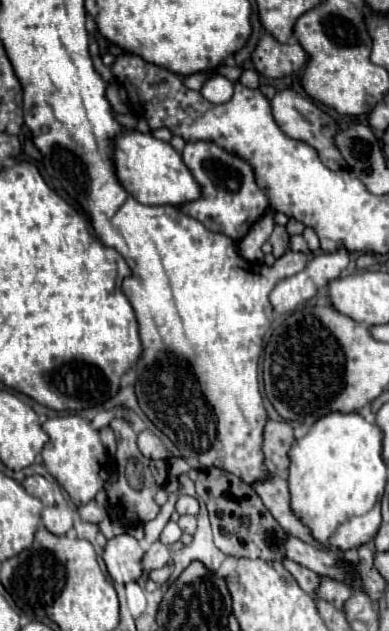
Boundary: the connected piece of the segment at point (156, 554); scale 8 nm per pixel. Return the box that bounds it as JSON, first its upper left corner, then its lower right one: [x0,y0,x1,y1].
[142,541,170,571]

